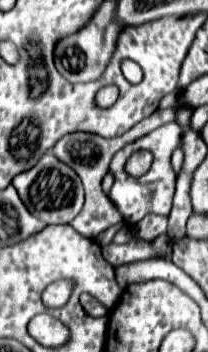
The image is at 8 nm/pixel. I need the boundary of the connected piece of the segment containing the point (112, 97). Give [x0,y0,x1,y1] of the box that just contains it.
[97,85,119,108]

